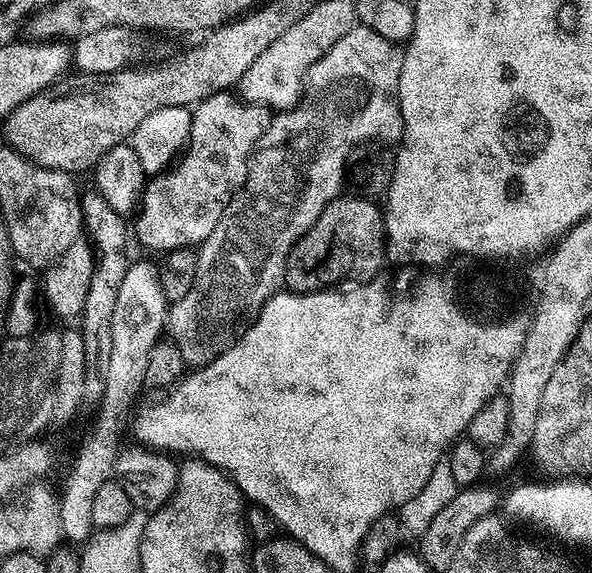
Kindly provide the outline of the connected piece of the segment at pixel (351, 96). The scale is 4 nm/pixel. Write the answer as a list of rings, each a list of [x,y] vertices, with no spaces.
[[[355,25],[321,60],[309,68],[303,97],[296,106],[276,113],[251,152],[247,179],[242,190],[225,208],[217,228],[198,247],[197,272],[187,295],[170,303],[165,323],[166,333],[176,349],[183,352],[188,367],[209,365],[234,344],[240,333],[255,321],[256,312],[274,294],[280,293],[289,252],[313,228],[317,216],[345,186],[345,171],[351,153],[364,144],[395,144],[403,137],[403,117],[399,107],[399,81],[403,50],[368,26]]]

